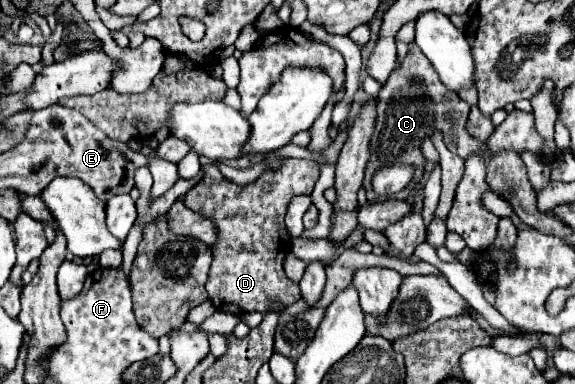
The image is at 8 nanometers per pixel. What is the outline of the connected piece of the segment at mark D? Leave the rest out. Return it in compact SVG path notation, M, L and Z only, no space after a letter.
M284 158L282 168L266 170L254 184L238 186L232 180L218 178L220 170L214 164L202 166L204 178L182 202L192 212L210 216L216 224L218 240L212 244L212 268L206 282L210 302L220 312L244 314L262 312L268 314L274 304L290 306L300 298L298 282L286 278L282 262L290 252L290 236L282 224L288 202L296 194L312 194L312 188L320 176L318 164L304 158Z

